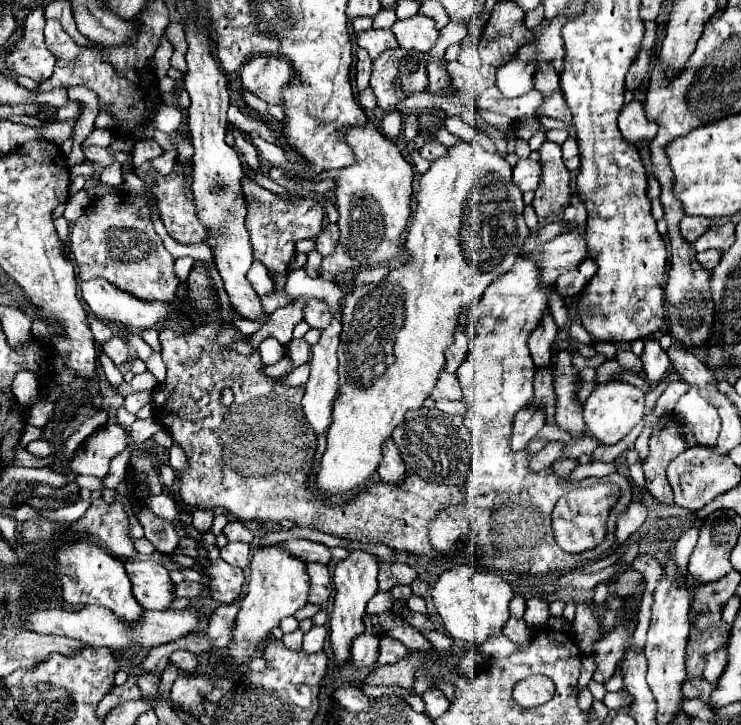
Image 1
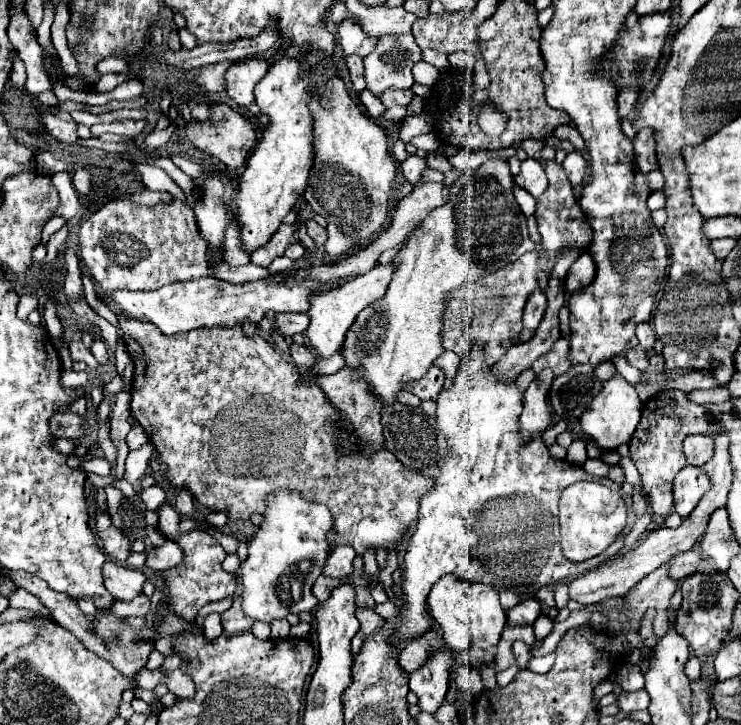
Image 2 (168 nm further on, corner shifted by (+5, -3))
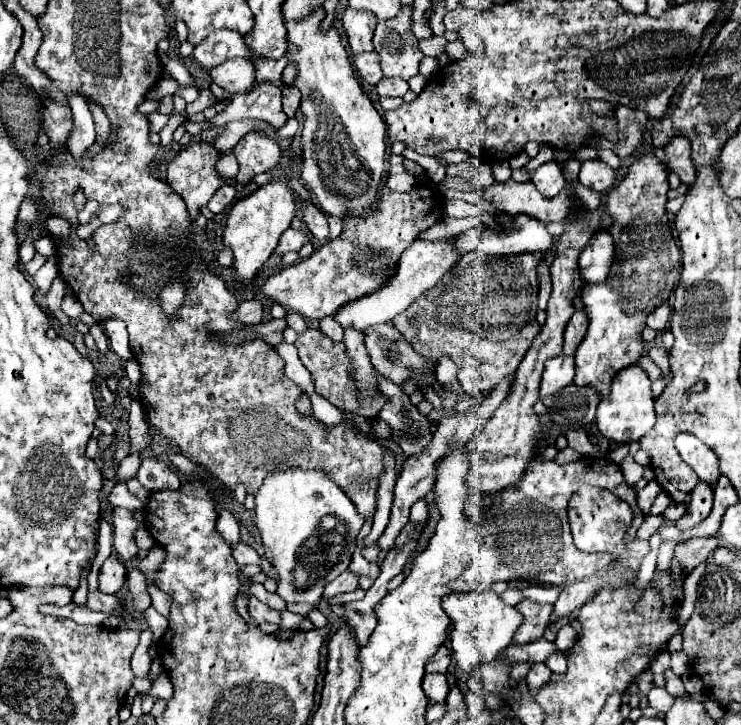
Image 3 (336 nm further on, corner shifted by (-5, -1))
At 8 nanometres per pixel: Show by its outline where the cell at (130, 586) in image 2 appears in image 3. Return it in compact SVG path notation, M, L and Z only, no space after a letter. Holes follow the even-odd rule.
M110 555L100 569L100 591L116 595L122 591L124 583L126 583L126 567L116 555Z

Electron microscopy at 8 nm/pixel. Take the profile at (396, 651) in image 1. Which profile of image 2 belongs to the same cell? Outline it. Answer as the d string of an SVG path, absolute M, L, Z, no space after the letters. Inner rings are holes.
M424 637L414 639L414 641L410 641L410 643L402 649L402 653L398 655L398 663L402 665L404 671L412 673L412 671L416 671L418 667L422 667L422 665L428 661L430 651L432 651L432 649L430 649L430 643L428 643Z

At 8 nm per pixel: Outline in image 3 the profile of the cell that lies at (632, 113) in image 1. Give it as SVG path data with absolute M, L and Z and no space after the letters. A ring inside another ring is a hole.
M676 135L672 137L666 147L664 147L664 155L666 155L666 165L668 165L668 171L672 173L678 173L680 181L690 185L694 181L694 165L690 161L690 143L688 139Z

